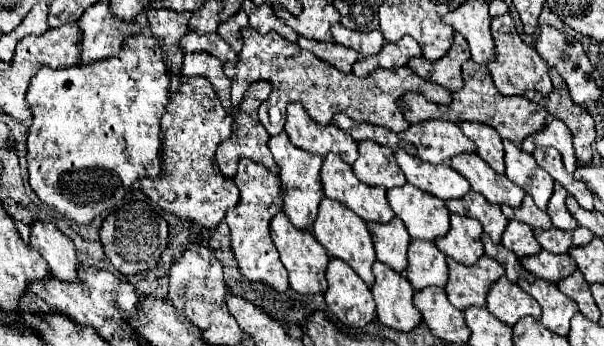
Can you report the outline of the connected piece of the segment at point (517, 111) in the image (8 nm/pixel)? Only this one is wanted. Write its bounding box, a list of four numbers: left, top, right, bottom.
[400,59,548,149]

